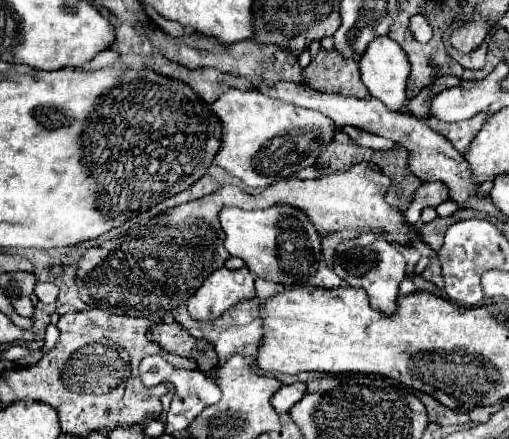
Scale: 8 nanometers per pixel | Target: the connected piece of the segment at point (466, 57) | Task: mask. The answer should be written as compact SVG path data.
M450 29L446 30L443 33L443 42L447 48L447 51L453 59L455 59L460 65L465 68L469 68L472 70L478 70L484 67L486 63L486 55L488 48L482 48L482 45L476 50L468 53L468 54L460 54L449 42L450 37Z

